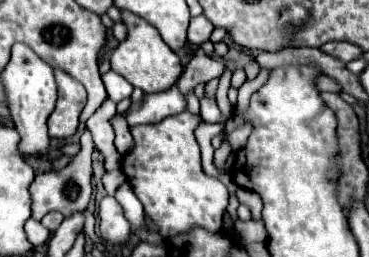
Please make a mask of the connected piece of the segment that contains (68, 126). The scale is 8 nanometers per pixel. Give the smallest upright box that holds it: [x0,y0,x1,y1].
[48,69,86,137]

